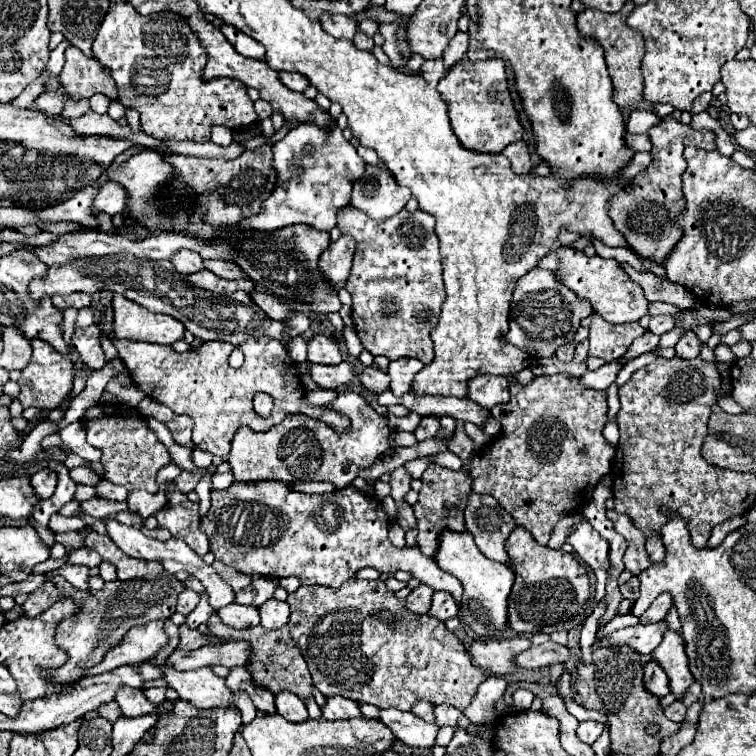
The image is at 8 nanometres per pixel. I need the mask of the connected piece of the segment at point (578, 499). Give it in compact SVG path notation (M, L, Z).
M555 374L537 376L531 384L511 384L511 400L495 406L491 414L501 422L503 434L497 442L489 442L479 450L471 462L473 492L493 496L519 526L527 528L533 540L541 546L547 544L553 526L563 512L579 512L591 500L591 492L599 480L611 472L611 460L615 448L603 438L603 426L607 424L607 394L591 388L583 388L577 376Z

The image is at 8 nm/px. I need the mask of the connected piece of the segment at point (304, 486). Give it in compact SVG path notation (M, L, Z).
M293 482L289 484L289 488L303 494L329 494L337 490L331 482Z

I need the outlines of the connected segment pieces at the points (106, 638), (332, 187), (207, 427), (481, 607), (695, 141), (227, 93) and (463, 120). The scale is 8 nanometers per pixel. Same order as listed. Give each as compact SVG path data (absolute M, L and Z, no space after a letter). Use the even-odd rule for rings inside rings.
M163 572L163 576L157 576L155 580L113 580L105 582L105 586L97 592L93 590L79 590L71 586L63 576L53 576L49 578L43 586L39 586L35 592L29 594L27 602L23 604L23 616L35 618L47 608L51 608L57 600L71 598L77 606L79 612L61 620L55 632L55 644L59 650L67 654L67 662L57 668L53 674L41 672L43 678L47 678L53 684L73 684L79 678L85 676L85 670L97 666L103 656L123 640L123 636L133 628L147 624L151 620L163 620L171 618L175 612L175 600L179 592L183 592L185 584L179 582L173 574Z
M305 122L289 130L289 134L273 144L273 168L277 170L277 184L271 196L263 202L261 212L241 222L243 230L269 232L289 224L307 224L315 230L329 232L335 228L335 214L351 200L353 182L363 174L365 162L343 138L339 126L319 128Z
M249 338L239 348L245 354L245 362L239 370L227 364L227 358L235 350L229 342L203 342L199 348L191 348L177 354L171 346L155 346L147 342L117 340L113 344L123 358L131 380L153 400L169 406L175 414L187 414L193 418L193 444L199 450L215 456L227 456L233 434L239 426L249 426L255 432L267 432L281 424L287 414L303 414L329 424L337 434L349 430L351 420L325 406L311 406L305 400L305 388L299 378L299 366L289 356L287 348L273 338ZM267 392L273 398L273 410L267 418L261 418L253 410L253 396Z
M449 528L441 530L439 534L439 548L433 554L433 562L439 564L439 568L451 576L455 576L465 592L463 592L463 604L459 608L463 622L479 636L487 636L489 638L497 638L497 632L507 630L507 596L511 592L515 574L511 572L511 568L507 564L501 562L493 562L487 556L481 554L481 550L477 548L473 536L465 530L465 532L453 532Z
M673 116L661 118L657 126L649 132L651 138L651 164L639 172L631 180L627 188L617 192L609 204L609 216L615 228L625 236L627 244L633 252L647 256L663 264L671 252L671 248L681 238L681 228L677 226L677 214L683 212L685 200L681 194L681 176L683 176L683 150L687 146L699 146L707 150L715 150L715 134L711 130L693 130L687 124L677 122Z
M111 4L105 20L93 42L93 56L111 70L111 76L117 84L119 102L125 108L135 108L141 118L141 130L159 140L193 140L193 142L209 142L211 128L215 124L227 126L231 130L239 126L249 126L257 120L257 112L253 110L253 102L247 96L247 86L239 80L231 78L203 78L203 68L207 64L207 52L191 32L187 20L173 12L157 12L143 16L131 8L131 4Z
M499 58L471 62L463 60L455 64L445 78L437 84L441 100L449 104L449 118L455 136L463 148L485 154L499 154L505 146L519 142L523 138L523 128L519 124L513 100L507 88L505 62Z

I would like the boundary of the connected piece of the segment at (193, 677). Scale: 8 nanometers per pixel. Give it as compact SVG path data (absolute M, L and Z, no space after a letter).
M209 666L197 670L175 670L163 668L163 678L181 700L193 702L197 708L217 708L231 706L233 692L227 688L225 680L213 674Z

